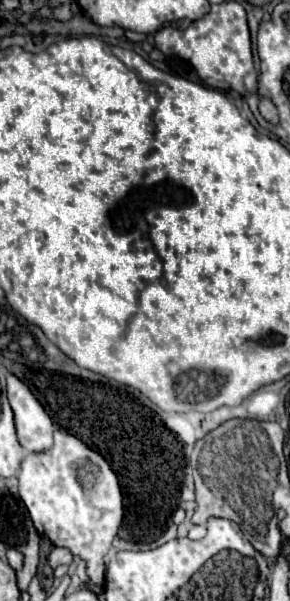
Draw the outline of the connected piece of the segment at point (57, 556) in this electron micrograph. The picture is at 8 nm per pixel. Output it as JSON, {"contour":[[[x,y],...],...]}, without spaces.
{"contour":[[[56,547],[56,549],[52,549],[52,553],[50,553],[50,557],[48,557],[48,563],[50,563],[50,567],[54,569],[54,567],[58,567],[58,565],[70,565],[72,559],[74,559],[74,555],[72,555],[68,549]]]}

